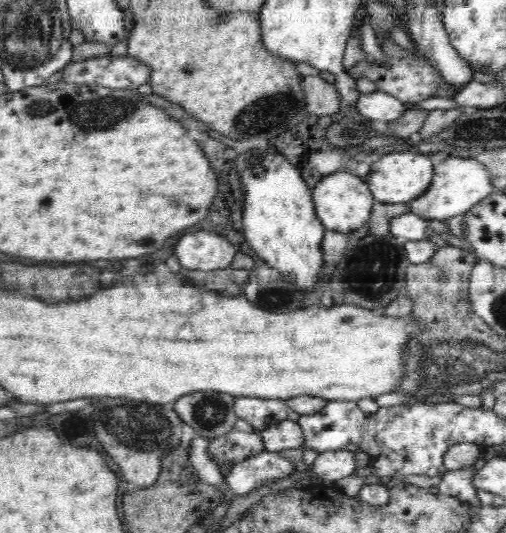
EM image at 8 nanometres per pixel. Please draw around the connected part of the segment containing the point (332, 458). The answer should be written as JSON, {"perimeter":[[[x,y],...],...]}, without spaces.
{"perimeter":[[[328,450],[319,452],[312,467],[323,485],[334,485],[340,479],[353,475],[356,471],[356,459],[354,452]]]}

